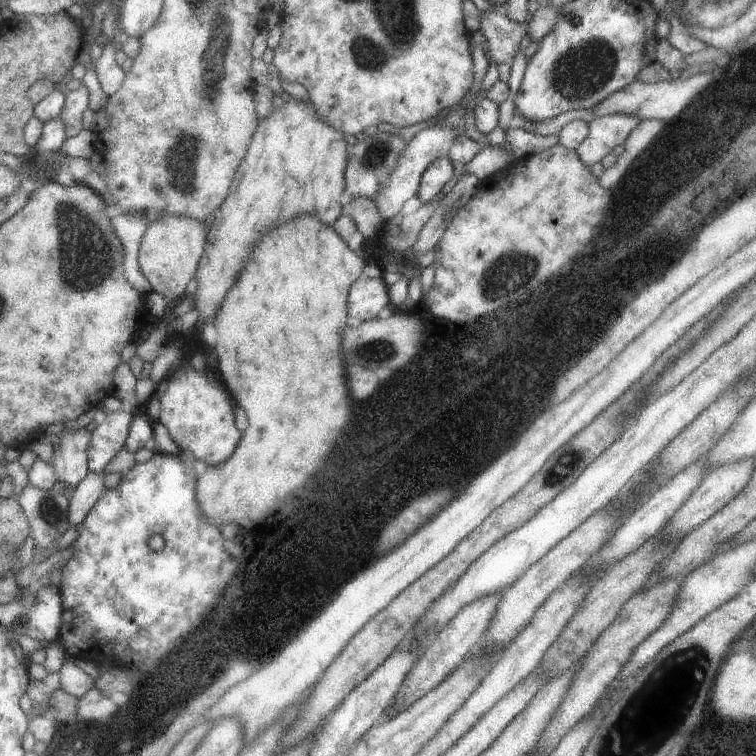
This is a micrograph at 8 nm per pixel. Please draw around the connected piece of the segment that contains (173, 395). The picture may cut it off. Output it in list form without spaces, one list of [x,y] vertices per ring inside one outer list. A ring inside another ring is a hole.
[[[176,359],[170,369],[162,383],[160,397],[157,397],[160,405],[158,422],[180,451],[191,452],[196,460],[206,465],[223,463],[235,450],[241,434],[235,428],[233,400],[227,396],[224,384],[211,374],[211,368],[201,372],[201,368],[197,370],[189,364],[180,364],[180,359]]]

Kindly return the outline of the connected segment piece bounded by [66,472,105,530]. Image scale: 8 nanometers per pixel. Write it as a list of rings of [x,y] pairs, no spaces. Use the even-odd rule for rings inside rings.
[[[103,472],[88,474],[77,484],[73,496],[69,498],[67,506],[68,529],[78,526],[87,512],[98,502],[99,496],[104,492]]]

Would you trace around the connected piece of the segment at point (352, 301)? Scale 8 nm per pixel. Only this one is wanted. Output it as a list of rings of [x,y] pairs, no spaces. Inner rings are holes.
[[[381,277],[356,279],[347,296],[347,317],[367,321],[377,317],[378,312],[388,306],[387,286]]]

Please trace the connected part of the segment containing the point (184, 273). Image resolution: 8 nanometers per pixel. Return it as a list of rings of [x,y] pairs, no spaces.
[[[164,217],[149,223],[138,247],[138,270],[149,282],[151,292],[167,300],[177,300],[188,294],[196,274],[198,261],[204,252],[206,227],[203,223],[180,217]]]

